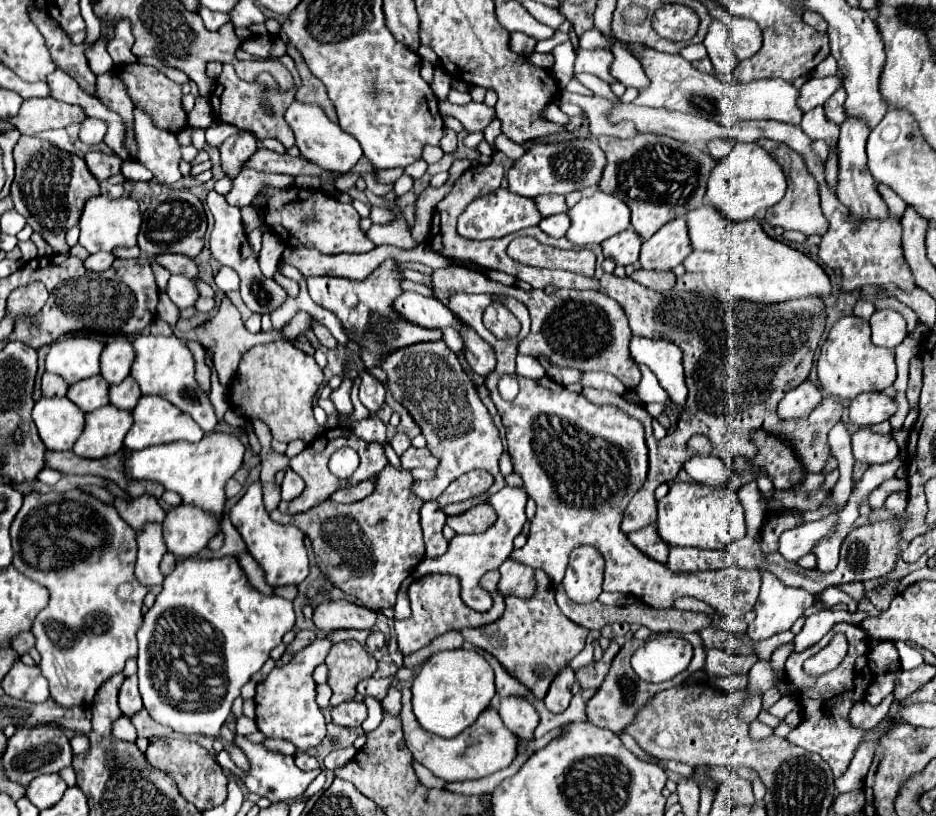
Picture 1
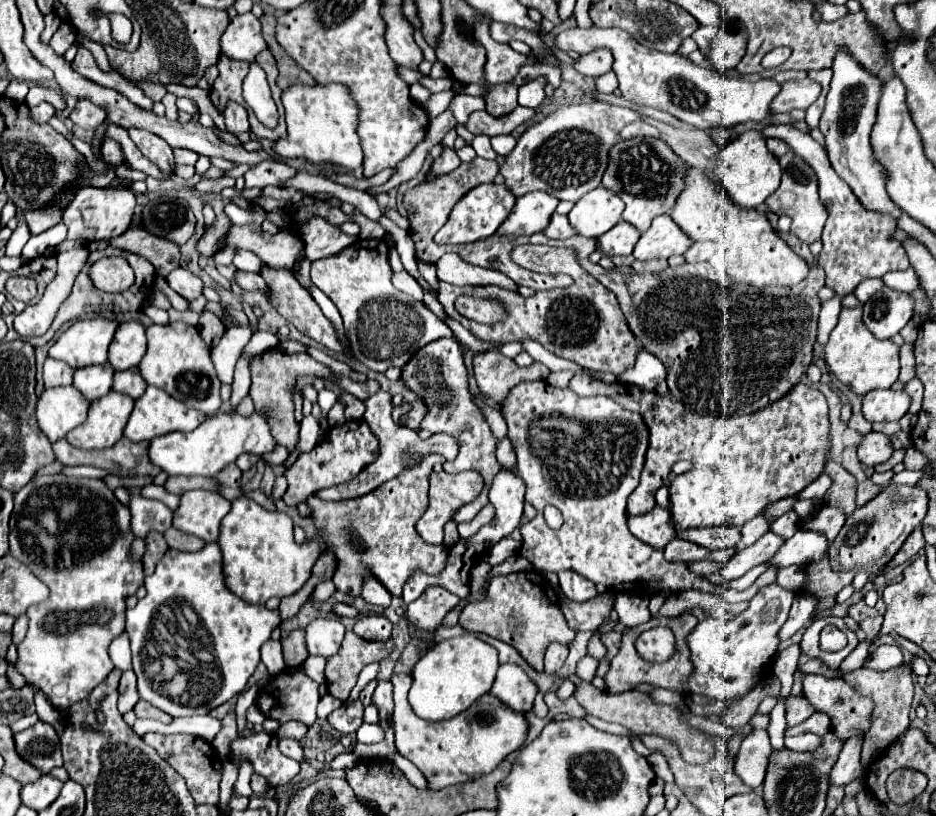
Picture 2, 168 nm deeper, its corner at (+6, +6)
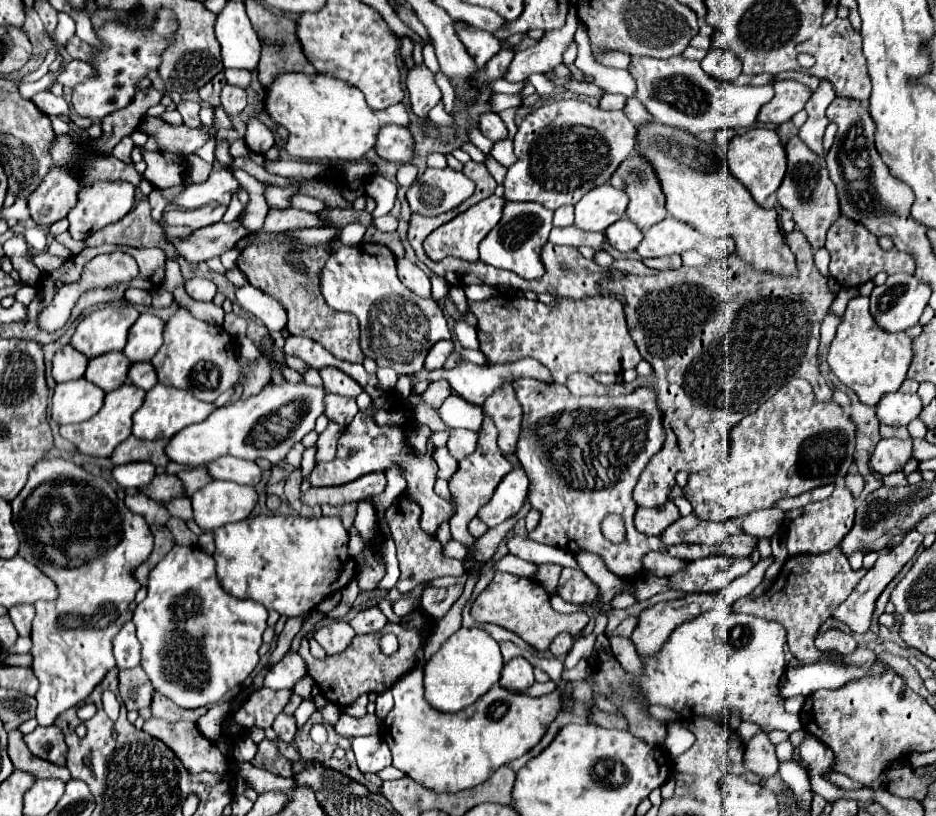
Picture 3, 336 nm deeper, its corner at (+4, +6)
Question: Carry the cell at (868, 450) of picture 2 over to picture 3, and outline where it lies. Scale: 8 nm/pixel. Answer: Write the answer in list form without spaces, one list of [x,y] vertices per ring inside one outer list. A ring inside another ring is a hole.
[[[882,439],[870,459],[870,465],[876,473],[888,475],[902,471],[904,465],[912,459],[912,439]]]

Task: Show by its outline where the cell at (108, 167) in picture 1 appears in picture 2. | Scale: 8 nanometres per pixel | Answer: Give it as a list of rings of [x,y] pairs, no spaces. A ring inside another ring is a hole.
[[[104,139],[100,153],[102,153],[102,159],[104,159],[106,163],[110,163],[110,165],[120,165],[120,163],[124,161],[124,159],[122,159],[122,151],[120,151],[118,143],[114,143],[114,141]]]

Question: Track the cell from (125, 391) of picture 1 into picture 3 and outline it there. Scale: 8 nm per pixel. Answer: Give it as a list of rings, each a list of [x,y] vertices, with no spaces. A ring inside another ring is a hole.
[[[138,361],[132,365],[132,371],[128,373],[128,381],[134,383],[136,387],[148,391],[152,389],[158,379],[156,379],[156,371],[154,371],[154,365],[150,361]]]

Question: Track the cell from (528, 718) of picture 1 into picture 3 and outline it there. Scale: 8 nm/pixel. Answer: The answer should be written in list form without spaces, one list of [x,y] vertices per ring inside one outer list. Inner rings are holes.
[[[514,657],[504,669],[500,685],[506,689],[524,689],[534,683],[532,665],[524,657]]]

